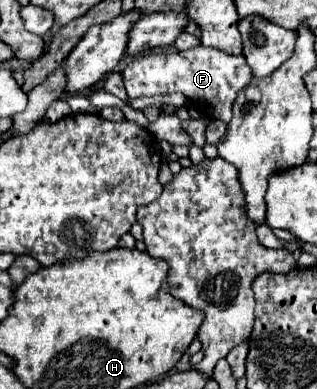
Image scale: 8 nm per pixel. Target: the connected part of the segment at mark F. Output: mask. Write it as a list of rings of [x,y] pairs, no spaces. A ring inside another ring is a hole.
[[[195,46],[187,52],[141,54],[123,70],[123,82],[129,98],[151,98],[183,92],[193,104],[203,108],[201,114],[205,114],[207,118],[219,118],[223,122],[229,122],[231,106],[237,98],[237,92],[251,82],[251,68],[247,66],[243,54],[227,54],[215,48]]]

